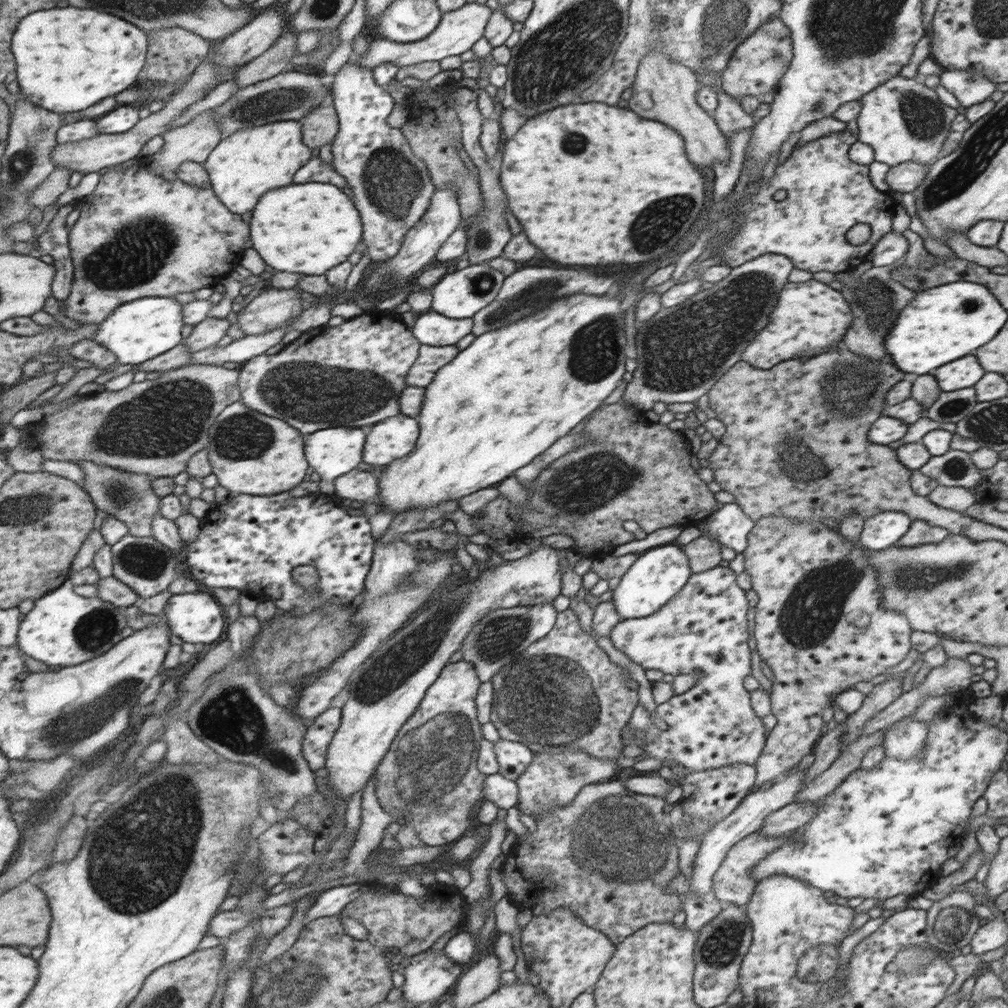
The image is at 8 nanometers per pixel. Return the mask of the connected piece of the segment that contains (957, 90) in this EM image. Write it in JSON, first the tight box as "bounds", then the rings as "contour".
{"bounds":[939,70,995,109],"contour":[[[947,70],[939,74],[939,84],[948,90],[955,96],[955,99],[959,101],[959,105],[964,109],[969,106],[979,104],[989,99],[989,95],[995,92],[995,84],[989,82],[987,78],[983,76],[977,76],[977,74],[971,74],[971,72],[963,72],[963,70]]]}

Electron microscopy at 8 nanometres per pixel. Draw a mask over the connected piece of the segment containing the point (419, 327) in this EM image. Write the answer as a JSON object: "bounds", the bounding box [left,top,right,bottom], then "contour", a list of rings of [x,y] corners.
{"bounds":[411,310,472,346],"contour":[[[429,310],[419,314],[411,327],[420,344],[449,346],[472,331],[472,319],[451,319]]]}

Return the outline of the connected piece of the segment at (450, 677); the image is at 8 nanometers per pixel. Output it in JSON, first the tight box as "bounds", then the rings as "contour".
{"bounds":[398,660,482,744],"contour":[[[460,660],[454,664],[447,664],[440,672],[439,678],[424,692],[419,706],[417,706],[412,715],[409,716],[407,722],[400,728],[398,736],[403,736],[405,732],[409,732],[409,730],[413,730],[413,728],[417,728],[421,724],[425,724],[427,720],[431,720],[431,718],[435,718],[439,714],[451,712],[451,714],[463,714],[469,720],[469,728],[473,732],[473,744],[475,744],[477,738],[482,738],[480,728],[477,726],[477,722],[475,722],[475,698],[480,684],[480,680],[476,677],[476,670],[473,669],[471,663]]]}

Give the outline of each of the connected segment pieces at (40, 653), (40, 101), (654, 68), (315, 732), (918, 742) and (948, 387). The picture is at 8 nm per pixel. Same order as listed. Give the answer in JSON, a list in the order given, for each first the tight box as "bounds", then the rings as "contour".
[{"bounds":[17,579,129,666],"contour":[[[69,579],[60,588],[57,588],[56,591],[51,591],[48,595],[36,599],[34,607],[25,615],[25,618],[22,620],[20,631],[18,634],[17,643],[21,647],[21,651],[25,653],[28,657],[41,661],[49,666],[75,666],[75,664],[83,664],[84,662],[94,660],[103,656],[109,652],[117,643],[120,643],[123,640],[123,630],[129,626],[129,619],[125,612],[125,607],[117,607],[115,604],[111,604],[109,601],[103,601],[98,596],[87,598],[86,596],[81,596],[77,594],[77,591],[74,590],[73,582]]]},{"bounds":[12,8,149,116],"contour":[[[53,8],[21,20],[12,52],[17,62],[20,96],[63,116],[95,106],[103,98],[136,87],[144,71],[149,32],[93,8]]]},{"bounds":[627,50,732,168],"contour":[[[657,50],[657,53],[647,53],[641,59],[627,108],[633,108],[633,112],[645,116],[645,120],[661,120],[675,132],[681,132],[681,136],[685,136],[685,152],[689,152],[689,160],[693,160],[697,168],[709,168],[716,160],[731,158],[732,147],[715,119],[700,107],[696,100],[698,89],[699,77],[695,73],[675,60],[669,60],[669,55],[662,50]]]},{"bounds":[304,703,342,771],"contour":[[[337,703],[320,714],[309,726],[304,738],[304,755],[315,771],[326,767],[331,741],[342,723],[342,705]]]},{"bounds":[882,718,928,760],"contour":[[[900,718],[886,729],[882,747],[884,756],[910,760],[922,754],[927,736],[928,724],[925,721]]]},{"bounds":[933,356,983,392],"contour":[[[965,356],[965,360],[955,360],[953,364],[945,364],[945,368],[941,368],[941,372],[933,374],[933,378],[937,380],[938,387],[943,392],[969,388],[981,376],[983,376],[983,370],[973,356]]]}]

